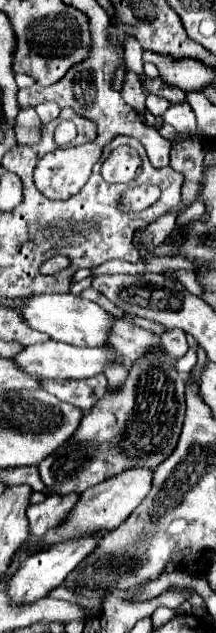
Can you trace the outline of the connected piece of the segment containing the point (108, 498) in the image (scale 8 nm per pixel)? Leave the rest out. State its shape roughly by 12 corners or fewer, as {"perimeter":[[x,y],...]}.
{"perimeter":[[124,470],[80,494],[42,548],[114,530],[150,492],[154,470]]}

